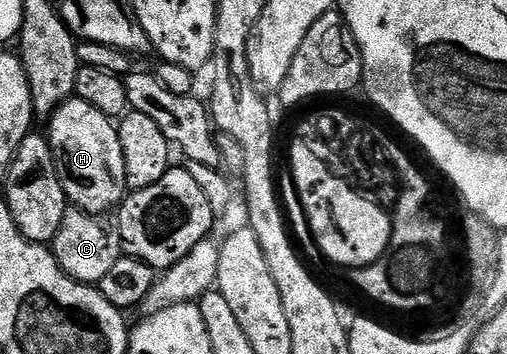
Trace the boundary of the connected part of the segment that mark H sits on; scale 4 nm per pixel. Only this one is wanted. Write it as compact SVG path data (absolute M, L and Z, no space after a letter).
M71 98L55 110L54 115L49 117L48 124L50 124L50 132L48 131L50 149L58 171L58 181L62 183L67 201L73 207L95 214L106 214L109 208L117 209L127 195L128 189L124 170L124 150L120 150L120 138L115 121L109 116L100 114L96 106L88 106L88 102Z

